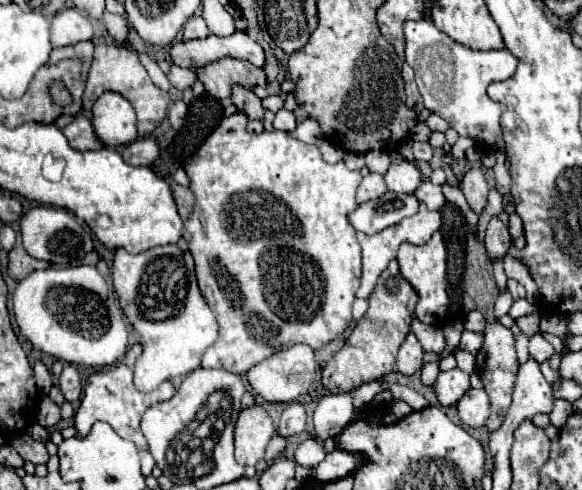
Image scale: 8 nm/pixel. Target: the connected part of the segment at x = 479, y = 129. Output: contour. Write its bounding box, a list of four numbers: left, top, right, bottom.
[403,21,517,151]

